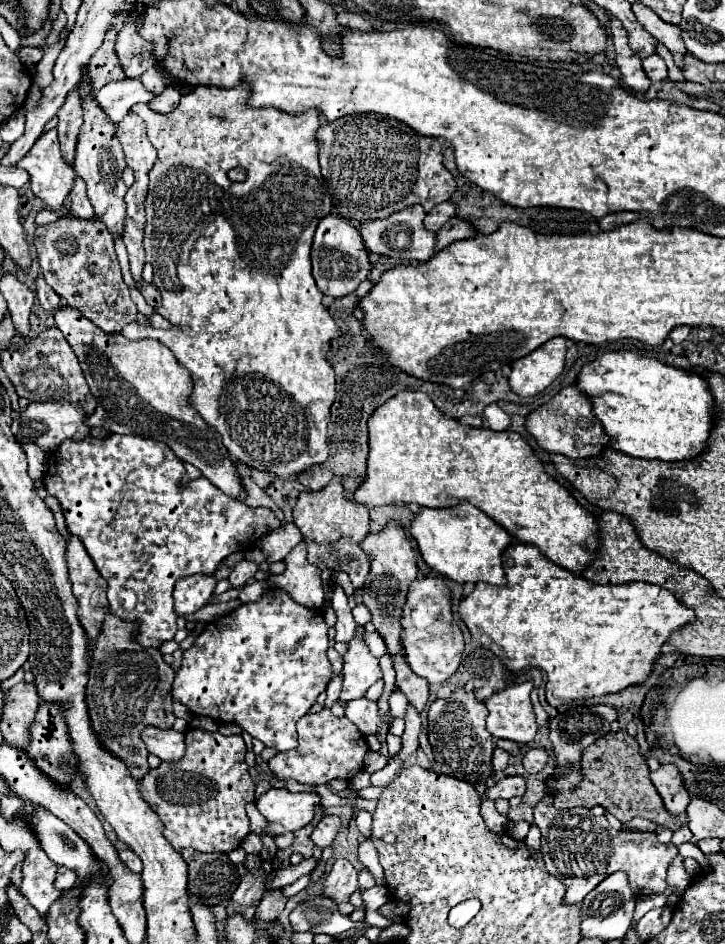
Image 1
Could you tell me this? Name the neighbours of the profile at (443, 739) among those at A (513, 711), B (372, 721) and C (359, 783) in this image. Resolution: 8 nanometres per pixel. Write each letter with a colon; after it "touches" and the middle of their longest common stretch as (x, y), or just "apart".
A: touches (485, 721)
B: apart
C: apart

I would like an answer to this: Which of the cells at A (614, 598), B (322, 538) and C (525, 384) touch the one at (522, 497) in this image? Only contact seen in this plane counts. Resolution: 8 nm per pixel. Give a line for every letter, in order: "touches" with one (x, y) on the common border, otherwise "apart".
A: touches (547, 557)
B: touches (359, 503)
C: apart

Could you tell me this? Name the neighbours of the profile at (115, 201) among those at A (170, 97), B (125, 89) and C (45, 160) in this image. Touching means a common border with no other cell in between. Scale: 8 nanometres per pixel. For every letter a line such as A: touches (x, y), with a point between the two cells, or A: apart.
A: apart
B: touches (102, 112)
C: touches (75, 170)

